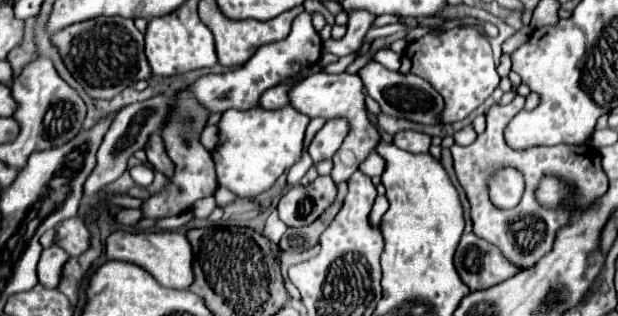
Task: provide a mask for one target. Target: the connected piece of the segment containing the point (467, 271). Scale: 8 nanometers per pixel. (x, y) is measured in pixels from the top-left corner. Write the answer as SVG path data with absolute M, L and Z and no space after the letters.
M476 234L462 236L454 256L454 266L470 290L490 288L520 270L494 244L478 238Z

